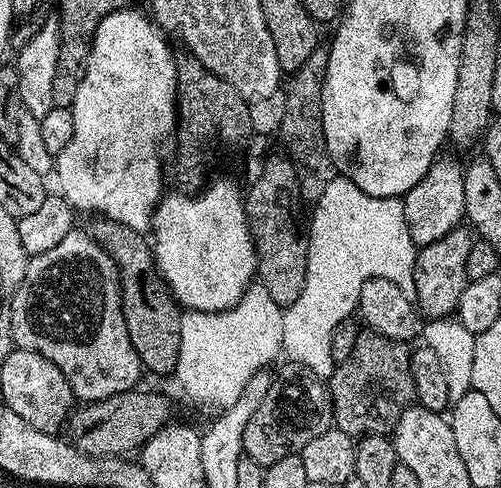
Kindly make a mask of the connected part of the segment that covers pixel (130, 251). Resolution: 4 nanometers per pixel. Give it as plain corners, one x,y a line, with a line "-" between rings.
98,217
93,220
95,223
88,227
89,234
102,248
114,258
118,267
118,280
122,286
122,312
124,313
124,325
128,337
132,341
132,349
140,357
143,368
154,375
170,375
173,372
178,354
180,353
181,319
183,312
177,303
174,302
170,288
162,276
158,274
154,265
154,253
147,236
141,231
132,229
128,225
120,225
120,221
112,221
105,217

